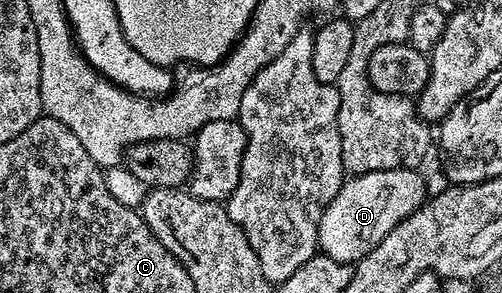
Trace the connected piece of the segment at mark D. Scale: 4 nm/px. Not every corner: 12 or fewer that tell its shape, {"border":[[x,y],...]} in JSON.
{"border":[[415,168],[347,178],[319,250],[351,265],[425,203]]}

